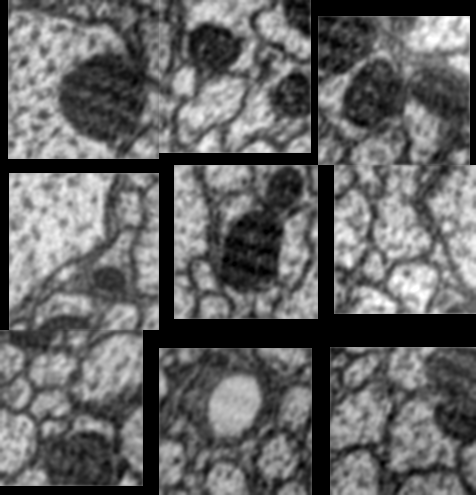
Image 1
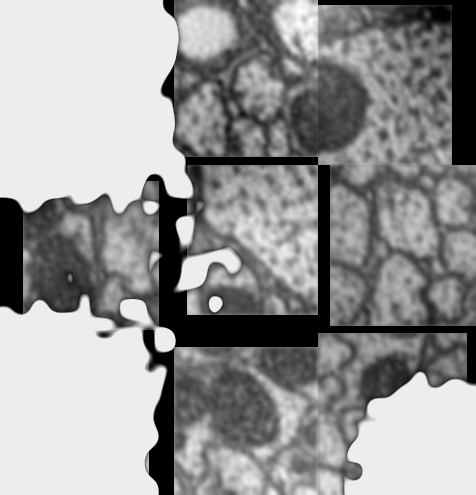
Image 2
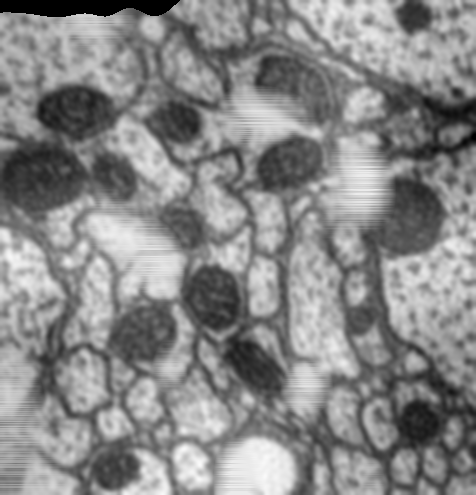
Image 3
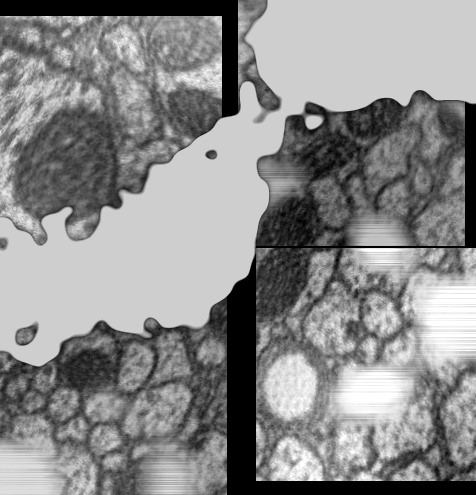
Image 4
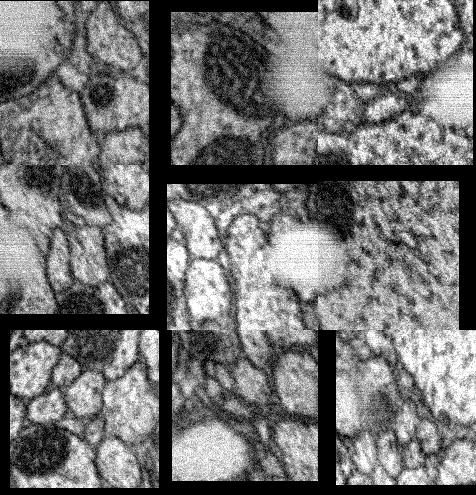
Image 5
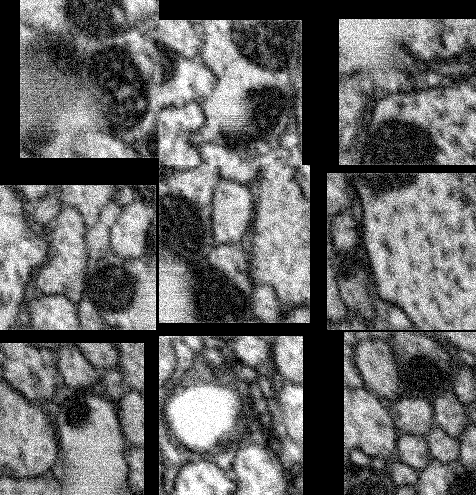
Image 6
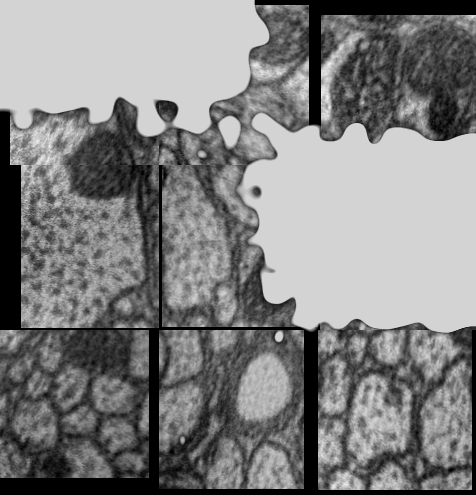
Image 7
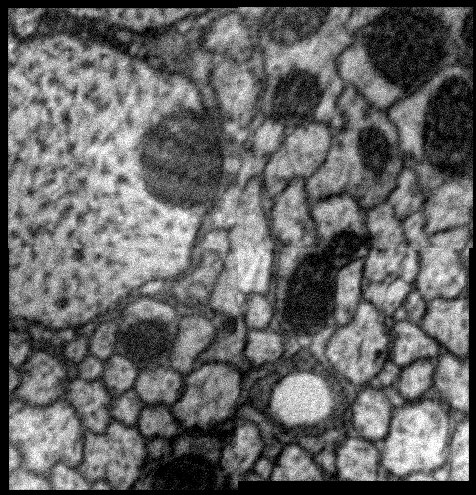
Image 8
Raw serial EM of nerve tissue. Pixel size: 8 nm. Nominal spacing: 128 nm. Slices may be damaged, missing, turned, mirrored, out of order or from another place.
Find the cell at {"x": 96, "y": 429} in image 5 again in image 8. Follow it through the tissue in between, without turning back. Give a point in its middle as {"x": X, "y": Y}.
{"x": 390, "y": 371}

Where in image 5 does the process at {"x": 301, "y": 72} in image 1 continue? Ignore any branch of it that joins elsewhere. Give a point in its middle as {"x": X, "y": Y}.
{"x": 122, "y": 176}

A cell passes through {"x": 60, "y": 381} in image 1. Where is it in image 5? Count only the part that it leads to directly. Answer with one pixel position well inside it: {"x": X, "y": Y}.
{"x": 365, "y": 452}

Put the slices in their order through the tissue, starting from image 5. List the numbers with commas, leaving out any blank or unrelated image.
5, 3, 6, 7, 4, 2, 8, 1

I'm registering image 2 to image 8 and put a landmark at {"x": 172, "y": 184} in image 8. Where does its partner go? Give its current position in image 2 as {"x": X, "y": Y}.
{"x": 329, "y": 124}

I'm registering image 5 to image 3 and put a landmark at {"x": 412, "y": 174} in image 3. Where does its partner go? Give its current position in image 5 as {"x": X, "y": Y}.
{"x": 330, "y": 144}

